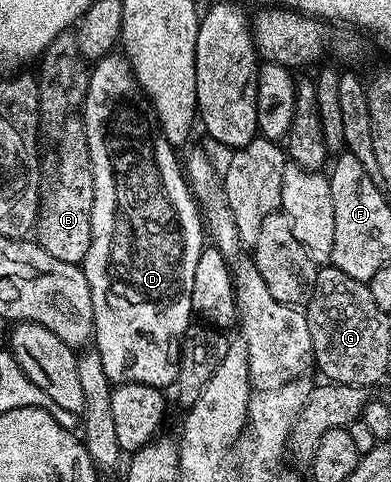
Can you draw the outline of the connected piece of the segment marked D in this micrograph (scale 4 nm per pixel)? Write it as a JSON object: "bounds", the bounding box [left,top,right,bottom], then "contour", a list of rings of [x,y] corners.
{"bounds":[80,51,204,387],"contour":[[[115,51],[93,62],[89,70],[88,91],[86,99],[82,103],[80,116],[86,125],[88,135],[88,151],[92,163],[92,175],[94,176],[94,202],[92,203],[92,243],[88,247],[88,255],[81,263],[84,275],[90,284],[92,291],[92,311],[94,312],[93,344],[100,355],[100,363],[104,363],[104,375],[114,385],[127,385],[128,383],[140,383],[155,387],[173,386],[178,377],[178,360],[182,350],[182,340],[186,329],[192,324],[192,278],[196,272],[196,262],[200,260],[204,248],[204,220],[199,206],[196,204],[194,194],[190,192],[190,186],[186,179],[180,157],[177,157],[175,146],[168,143],[168,139],[162,133],[158,125],[158,117],[147,99],[146,93],[138,86],[134,72],[130,70],[130,62],[121,52]]]}

